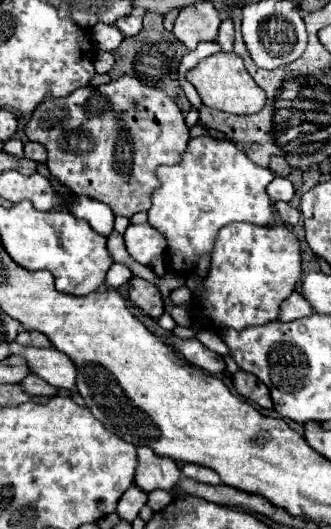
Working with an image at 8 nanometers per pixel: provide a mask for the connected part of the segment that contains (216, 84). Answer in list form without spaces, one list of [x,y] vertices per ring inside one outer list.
[[[216,53],[212,57],[206,57],[198,63],[198,67],[194,67],[192,71],[186,73],[186,79],[196,87],[202,103],[206,107],[214,107],[220,109],[224,113],[232,113],[232,115],[250,115],[256,113],[264,107],[266,103],[266,93],[256,85],[256,81],[248,75],[242,57],[238,57],[236,53]]]

